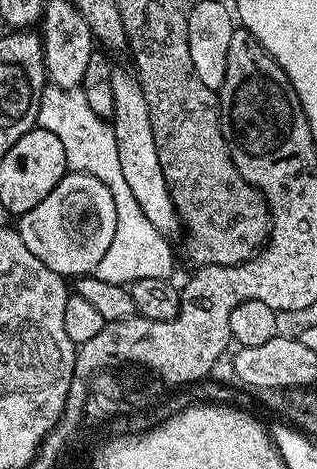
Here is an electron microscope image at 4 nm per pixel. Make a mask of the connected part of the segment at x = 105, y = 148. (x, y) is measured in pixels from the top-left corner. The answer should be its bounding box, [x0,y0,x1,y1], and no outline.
[37,85,174,285]

